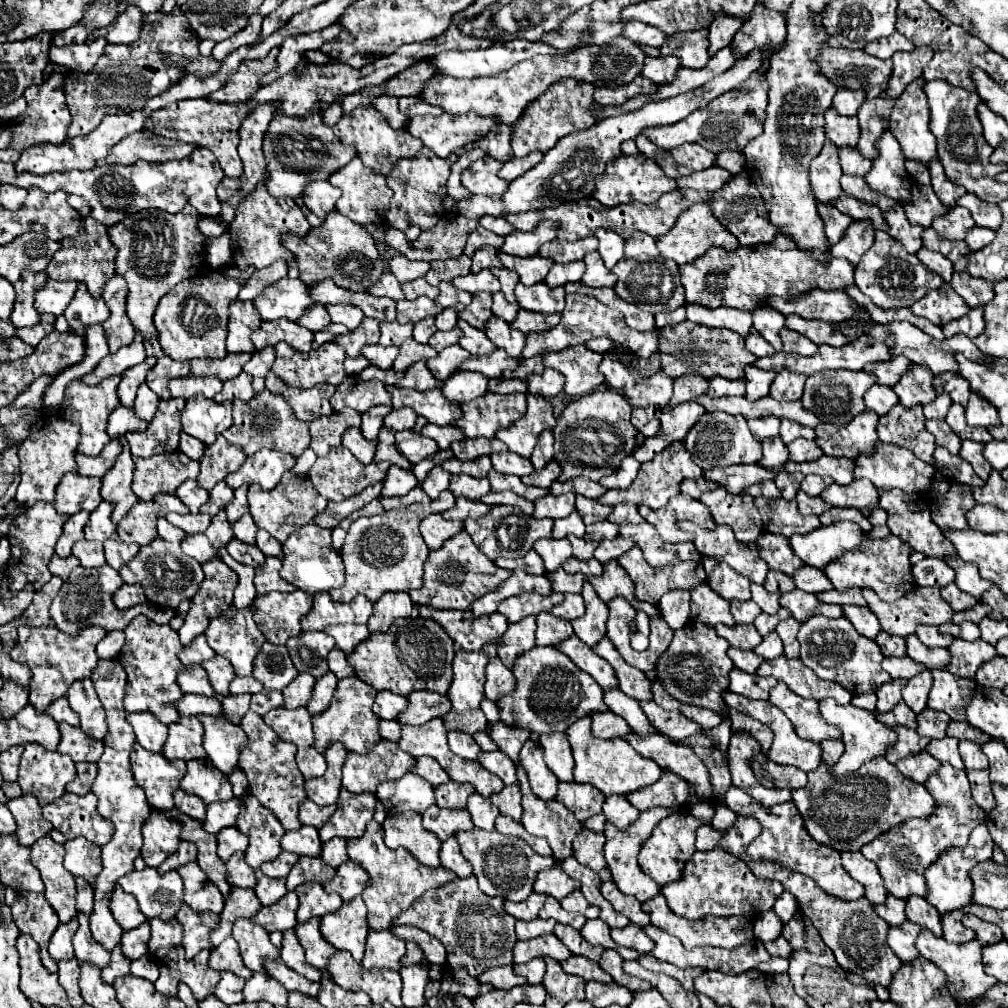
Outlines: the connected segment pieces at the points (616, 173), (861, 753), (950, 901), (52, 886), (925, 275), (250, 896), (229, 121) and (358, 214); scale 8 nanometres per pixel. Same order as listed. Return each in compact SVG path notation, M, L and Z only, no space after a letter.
M643 154L641 156L621 156L615 162L611 162L607 166L605 176L597 180L593 198L597 198L605 206L617 206L617 204L633 202L633 200L653 202L653 200L659 200L661 194L671 192L673 188L677 188L677 182L667 178L651 158L647 158Z
M821 700L821 702L819 702L819 708L821 708L821 714L823 714L823 718L827 720L827 724L837 726L837 728L841 730L841 734L843 734L845 752L843 752L843 756L839 758L839 762L833 766L833 776L837 776L837 778L855 772L865 760L871 760L871 758L877 758L877 756L885 756L885 752L887 752L889 748L893 748L893 744L897 742L895 730L891 730L891 728L887 728L885 724L881 724L881 722L875 718L875 712L861 710L861 708L855 708L855 706L851 706L851 704L839 706L839 704L835 704L833 700Z
M979 824L971 836L969 836L969 844L965 848L951 848L951 850L945 850L939 860L935 860L927 872L925 872L925 878L927 878L927 886L929 886L929 892L927 892L927 902L933 904L939 914L945 914L945 912L951 912L951 910L957 910L957 908L963 908L963 906L969 906L973 904L973 882L969 880L969 872L975 864L983 862L983 860L989 860L992 858L994 842L989 836L989 828L985 824Z
M43 836L31 846L31 862L41 872L45 898L65 924L77 916L75 878L63 868L63 846L51 836Z
M875 232L873 246L855 268L855 286L881 308L909 308L915 300L923 298L931 290L937 290L941 284L943 280L937 274L929 272L915 254L905 252L905 248L885 232Z
M233 888L231 896L225 900L225 908L221 912L221 924L213 930L211 942L217 948L227 936L231 936L231 928L239 918L253 918L261 910L261 902L251 888Z
M197 98L197 100L181 100L175 104L169 104L167 108L155 110L147 120L147 128L165 136L165 138L193 142L193 144L199 144L199 146L211 150L217 156L223 172L229 178L237 178L243 172L241 158L237 154L237 144L239 144L237 128L241 126L241 120L245 120L245 114L241 112L239 104L213 102L209 98Z
M355 158L355 160L351 160L345 168L337 170L337 172L329 178L329 182L331 182L333 186L337 186L337 188L343 190L341 198L339 198L337 204L335 204L337 212L341 212L343 216L351 218L353 222L357 222L357 224L361 224L361 226L369 226L369 224L379 224L379 226L381 226L381 224L385 222L385 212L389 210L389 200L391 200L391 196L393 196L393 192L389 192L389 188L387 188L385 176L381 176L381 174L377 174L375 170L363 166L361 160Z

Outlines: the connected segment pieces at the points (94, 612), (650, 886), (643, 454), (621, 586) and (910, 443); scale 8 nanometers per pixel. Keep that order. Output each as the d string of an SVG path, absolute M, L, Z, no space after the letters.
M103 566L103 568L75 568L67 582L61 586L61 592L53 598L53 604L49 608L51 620L57 628L61 628L61 632L79 632L83 626L103 626L107 632L111 630L123 630L137 614L147 616L149 620L157 622L157 624L165 624L173 618L173 610L165 610L165 608L157 608L157 606L149 606L149 604L141 604L141 606L133 606L129 610L119 610L113 604L113 592L117 592L123 586L123 580L119 576L117 570L113 570L111 566Z
M653 808L649 812L641 812L641 816L637 818L635 824L631 824L631 828L627 830L617 830L613 824L607 822L605 826L605 860L609 864L609 870L611 870L611 876L613 876L613 882L617 884L617 888L623 892L623 894L631 894L635 896L639 902L645 902L653 896L659 894L661 886L653 884L653 880L649 876L645 876L637 864L637 854L641 850L641 842L645 838L649 838L649 832L653 830L653 826L659 822L659 818L665 818L669 816L669 812L673 812L671 808Z
M689 400L685 404L679 404L675 408L667 408L661 414L661 430L657 436L647 438L641 448L635 448L633 456L637 462L647 462L653 460L655 454L659 454L663 448L667 448L669 444L683 440L689 432L689 428L693 428L693 424L705 414L707 410L701 408L701 404L697 404L695 400Z
M611 560L605 564L605 572L603 576L593 576L593 580L589 580L591 586L595 588L597 596L603 600L603 602L609 602L613 598L625 598L637 612L643 610L649 618L657 618L661 616L657 606L653 604L645 604L643 600L637 600L635 598L635 592L633 592L633 582L629 580L629 574L617 564L617 560Z
M903 404L893 406L885 416L881 416L881 426L877 432L881 442L909 448L917 458L933 464L935 440L925 430L921 404L917 408L905 408Z

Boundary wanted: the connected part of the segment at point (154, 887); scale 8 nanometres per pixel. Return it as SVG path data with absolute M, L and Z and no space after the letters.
M145 866L145 870L141 872L131 872L129 876L123 876L119 880L119 886L137 898L139 908L147 920L173 920L177 908L183 906L183 884L177 870L159 874L157 868Z

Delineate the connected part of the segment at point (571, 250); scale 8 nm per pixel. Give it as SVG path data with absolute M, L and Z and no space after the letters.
M595 236L577 240L577 242L557 242L557 240L553 240L553 242L545 242L539 248L539 256L545 256L545 258L559 262L559 264L569 264L569 262L575 262L575 260L583 260L585 254L595 252L597 246L599 246L599 240Z

